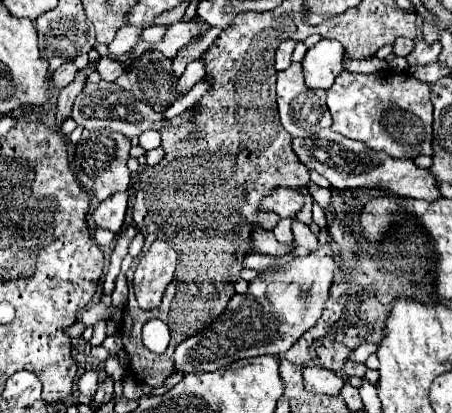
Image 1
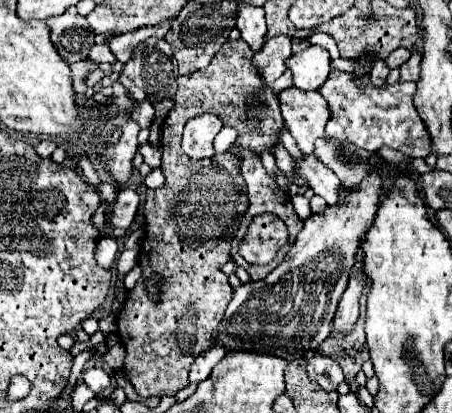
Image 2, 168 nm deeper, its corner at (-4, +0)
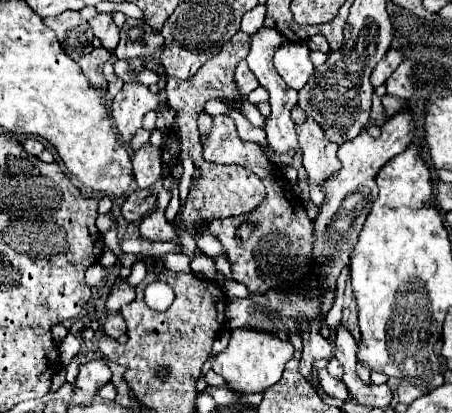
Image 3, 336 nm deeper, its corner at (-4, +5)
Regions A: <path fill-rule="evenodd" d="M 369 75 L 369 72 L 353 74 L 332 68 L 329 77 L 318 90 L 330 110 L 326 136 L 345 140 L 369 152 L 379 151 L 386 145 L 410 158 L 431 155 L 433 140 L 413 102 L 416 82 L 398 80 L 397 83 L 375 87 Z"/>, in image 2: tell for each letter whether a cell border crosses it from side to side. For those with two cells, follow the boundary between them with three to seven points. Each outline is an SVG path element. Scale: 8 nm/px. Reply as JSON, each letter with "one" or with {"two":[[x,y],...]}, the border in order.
{"A":"one"}

